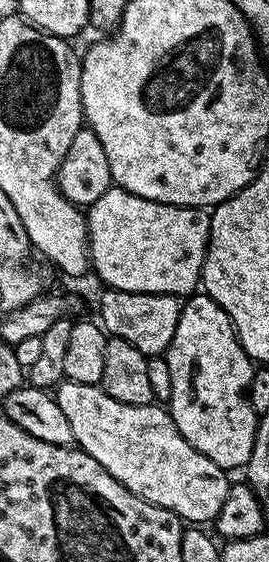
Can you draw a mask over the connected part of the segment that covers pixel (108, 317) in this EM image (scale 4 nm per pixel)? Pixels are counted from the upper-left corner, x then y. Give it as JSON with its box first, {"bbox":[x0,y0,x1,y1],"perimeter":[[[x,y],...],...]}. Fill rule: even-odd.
{"bbox":[98,290,182,357],"perimeter":[[[103,290],[98,299],[98,315],[101,326],[115,339],[136,345],[140,353],[148,357],[165,356],[170,348],[172,337],[176,337],[176,325],[180,321],[182,303],[176,295],[157,295],[156,293],[136,293],[135,291]]]}

